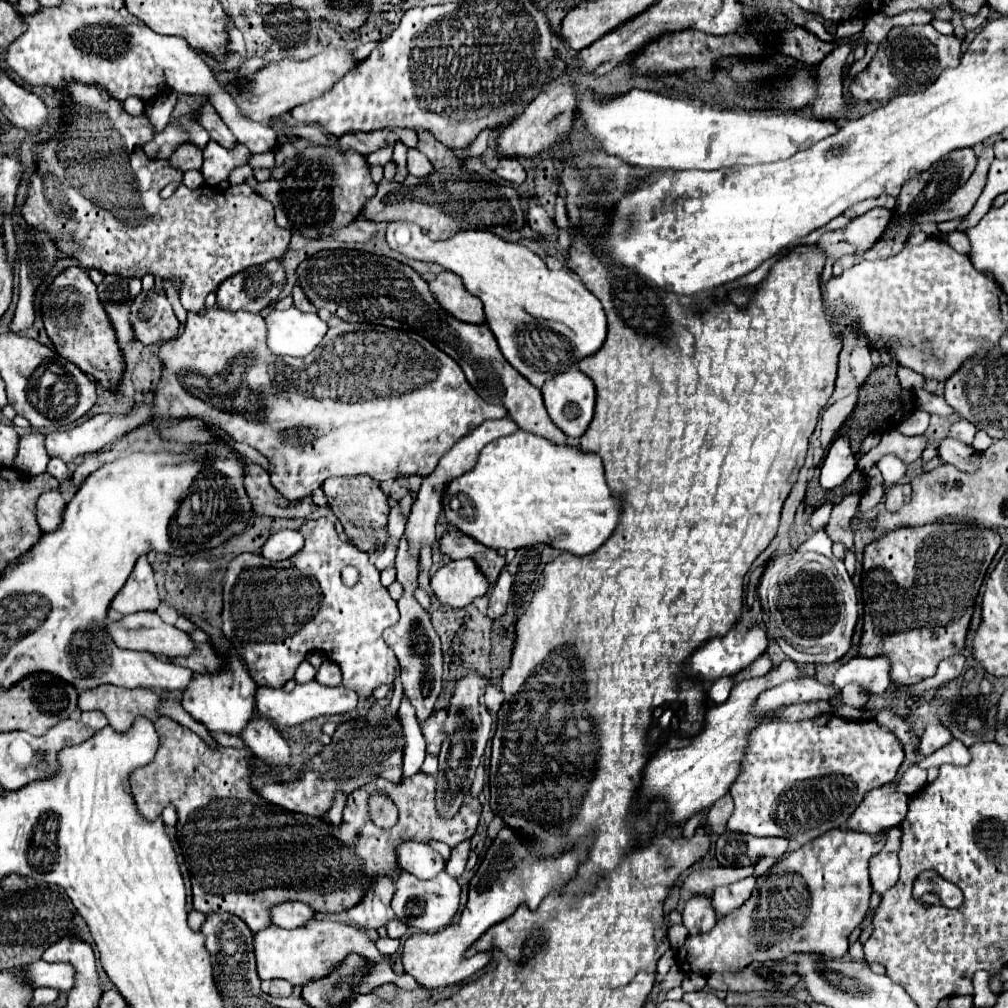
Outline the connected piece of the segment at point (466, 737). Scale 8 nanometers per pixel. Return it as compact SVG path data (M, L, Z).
M469 673L461 681L457 681L455 695L451 699L451 707L447 711L445 721L445 741L439 753L439 773L437 773L437 787L435 787L435 803L437 813L443 819L451 819L459 807L463 805L465 795L475 779L475 769L481 763L483 751L487 741L491 739L491 715L485 707L483 695L487 689L487 681L475 673Z

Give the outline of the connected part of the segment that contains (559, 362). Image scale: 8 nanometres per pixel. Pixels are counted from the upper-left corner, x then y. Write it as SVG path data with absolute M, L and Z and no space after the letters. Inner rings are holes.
M389 223L387 243L391 249L419 261L439 263L445 269L457 273L467 291L477 295L485 305L487 325L497 337L499 349L531 385L541 387L547 379L567 369L575 369L577 363L593 355L605 341L607 321L597 297L569 271L551 271L547 265L521 243L507 243L491 231L459 231L447 241L431 241L415 223Z

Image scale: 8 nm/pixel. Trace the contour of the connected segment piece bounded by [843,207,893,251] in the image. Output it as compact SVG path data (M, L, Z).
M871 209L861 217L855 217L843 231L851 245L855 245L859 251L867 251L877 239L885 233L885 227L889 225L889 219L893 217L891 209Z

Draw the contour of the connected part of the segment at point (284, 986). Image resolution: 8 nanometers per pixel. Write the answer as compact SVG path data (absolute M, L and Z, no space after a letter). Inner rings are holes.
M275 979L275 981L263 981L261 989L271 997L289 997L291 991L293 991L293 985L287 983L287 981Z

